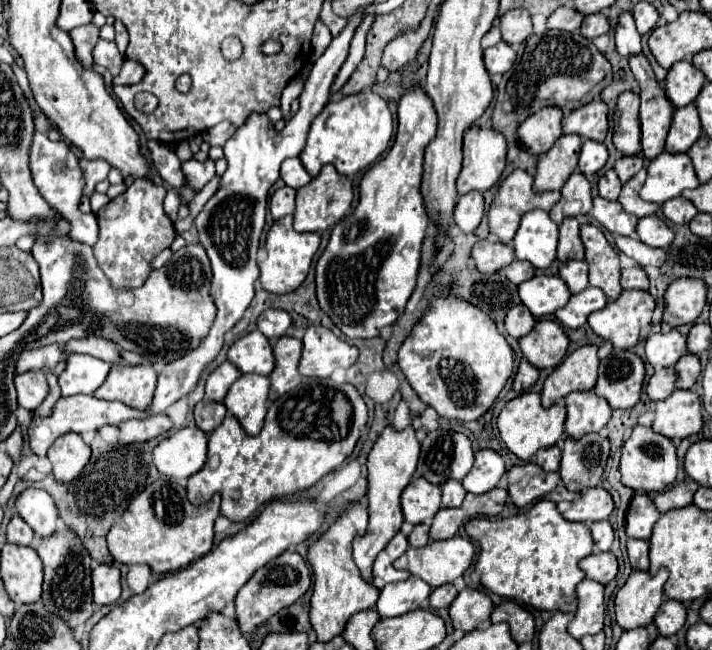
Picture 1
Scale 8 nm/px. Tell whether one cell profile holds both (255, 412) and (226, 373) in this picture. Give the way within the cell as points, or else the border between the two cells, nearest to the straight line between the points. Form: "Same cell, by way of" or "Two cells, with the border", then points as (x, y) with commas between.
Two cells, with the border (223, 401), (225, 399), (225, 396), (229, 393), (231, 386), (241, 377), (241, 374), (243, 372)

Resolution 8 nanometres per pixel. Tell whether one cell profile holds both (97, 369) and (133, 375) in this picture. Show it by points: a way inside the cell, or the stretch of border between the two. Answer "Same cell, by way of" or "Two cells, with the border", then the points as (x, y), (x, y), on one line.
Two cells, with the border (94, 395), (95, 390), (107, 379), (112, 365)

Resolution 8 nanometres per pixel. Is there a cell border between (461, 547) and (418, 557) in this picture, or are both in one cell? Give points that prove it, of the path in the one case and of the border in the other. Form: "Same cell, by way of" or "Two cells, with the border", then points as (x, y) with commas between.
Same cell, by way of (439, 549)

